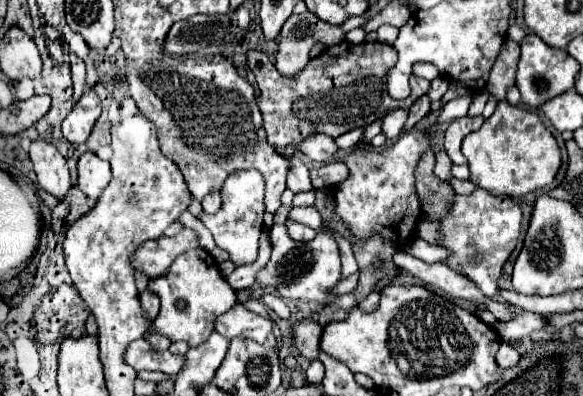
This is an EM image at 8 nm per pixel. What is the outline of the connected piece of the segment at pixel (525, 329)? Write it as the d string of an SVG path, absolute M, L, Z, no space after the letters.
M527 311L527 313L519 315L513 321L507 321L507 323L505 321L497 321L493 327L495 327L495 331L499 333L499 337L503 341L517 341L517 339L529 335L535 329L547 329L547 323L541 319L539 313Z

